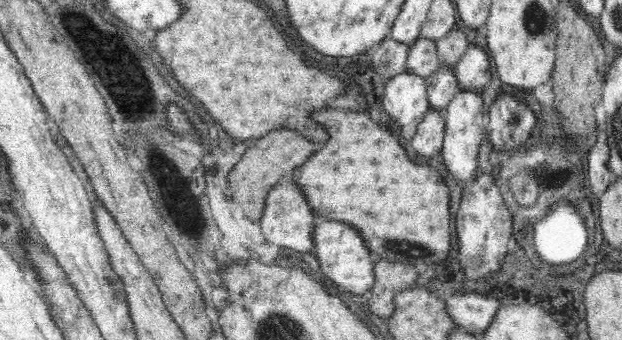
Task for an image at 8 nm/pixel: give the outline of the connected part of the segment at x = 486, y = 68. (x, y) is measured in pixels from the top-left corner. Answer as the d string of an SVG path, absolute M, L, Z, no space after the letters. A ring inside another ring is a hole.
M470 43L455 65L459 89L483 93L492 79L492 65L486 49Z

